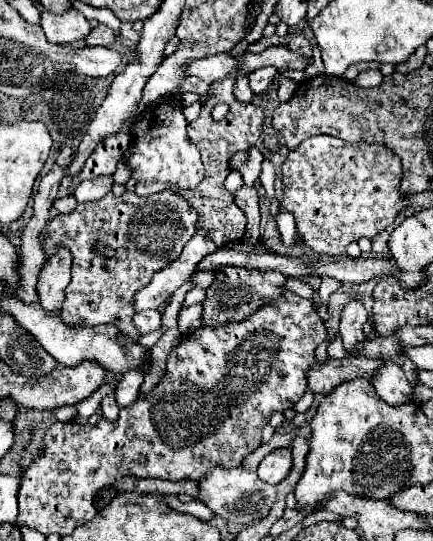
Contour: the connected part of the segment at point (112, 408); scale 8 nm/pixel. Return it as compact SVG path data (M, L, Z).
M106 395L100 403L100 409L102 409L102 417L106 417L108 421L116 421L116 417L120 413L120 407L118 407L114 395Z

